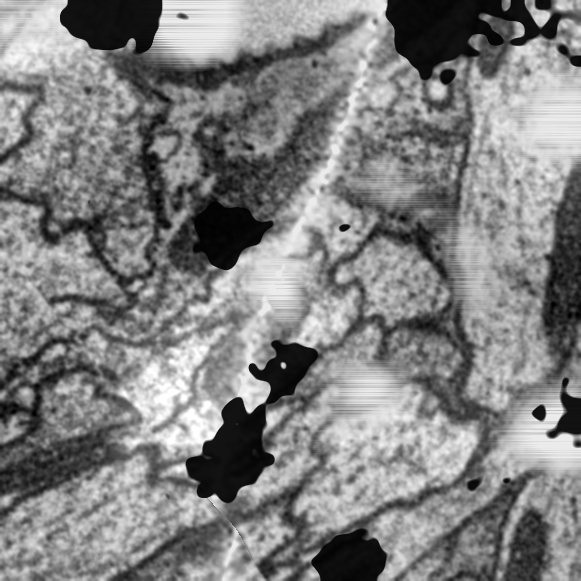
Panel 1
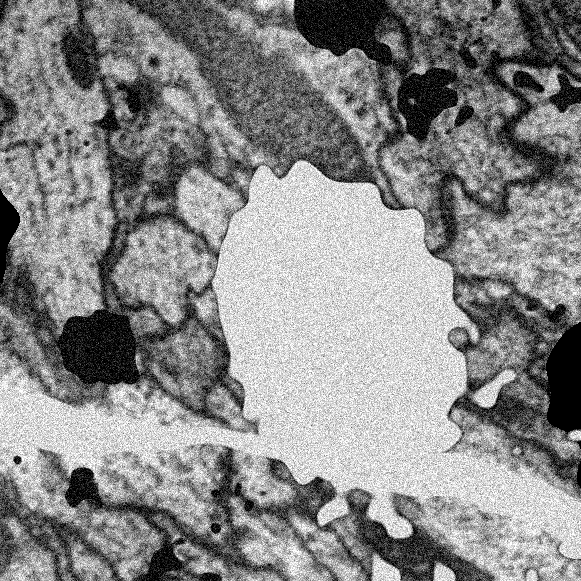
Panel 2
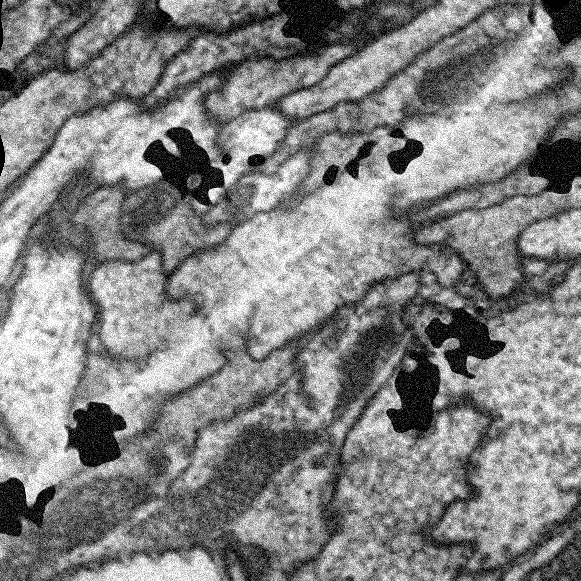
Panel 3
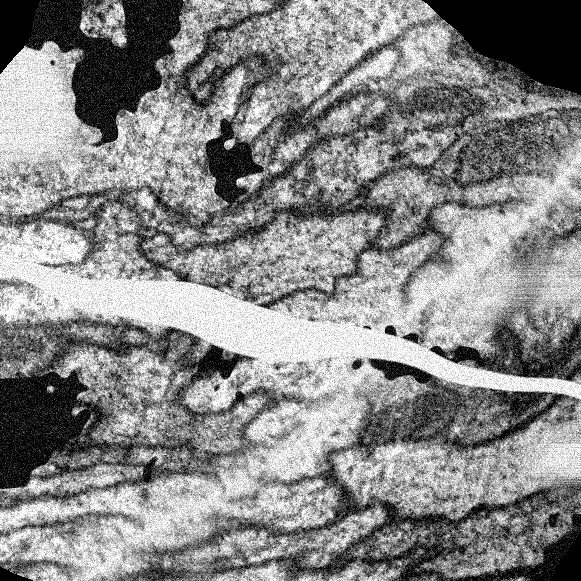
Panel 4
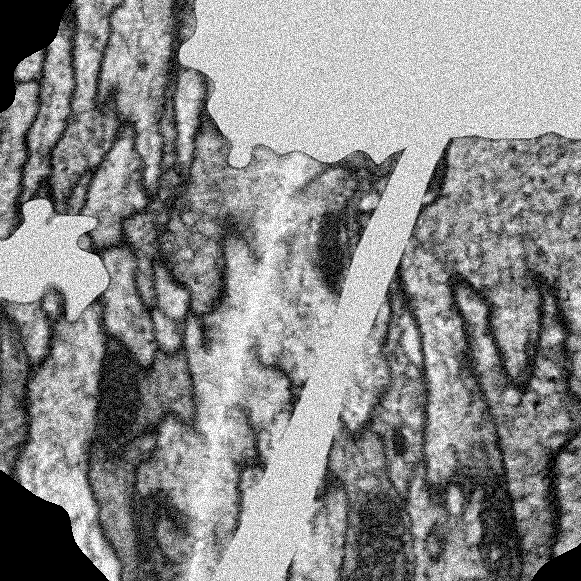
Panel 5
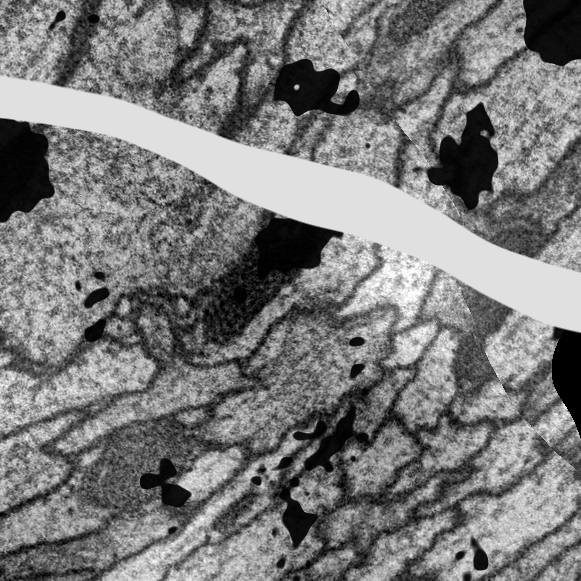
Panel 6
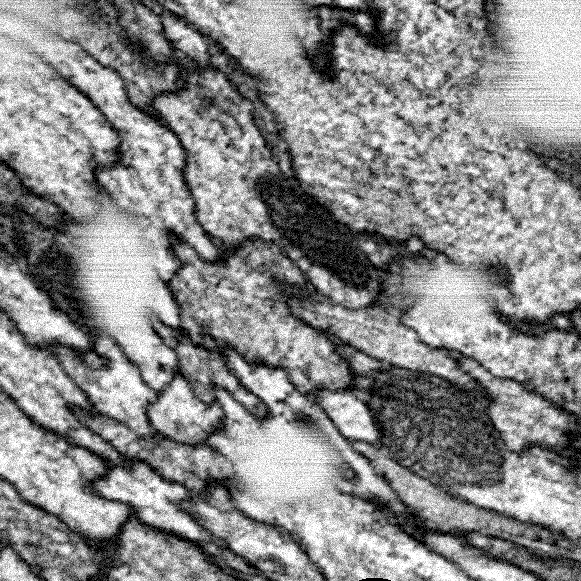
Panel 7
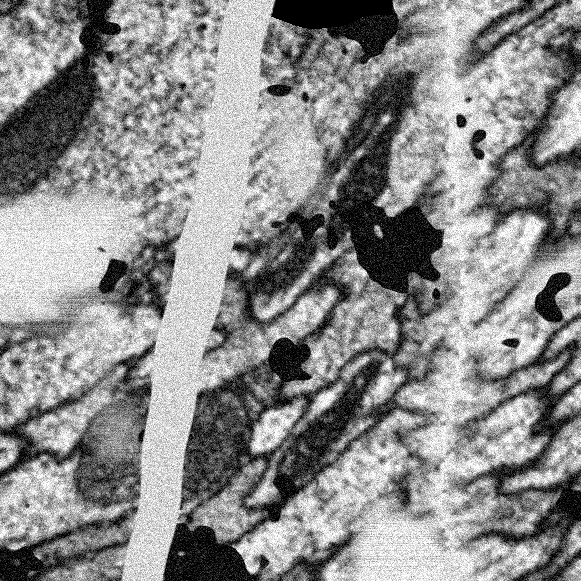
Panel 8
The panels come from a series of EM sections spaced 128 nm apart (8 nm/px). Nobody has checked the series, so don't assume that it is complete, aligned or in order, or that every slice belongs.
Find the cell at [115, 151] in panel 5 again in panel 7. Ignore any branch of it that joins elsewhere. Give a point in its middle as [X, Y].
[178, 414]

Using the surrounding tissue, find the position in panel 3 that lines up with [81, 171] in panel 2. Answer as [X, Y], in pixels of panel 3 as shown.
[60, 361]

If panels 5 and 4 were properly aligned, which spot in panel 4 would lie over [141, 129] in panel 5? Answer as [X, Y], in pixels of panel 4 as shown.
[159, 487]

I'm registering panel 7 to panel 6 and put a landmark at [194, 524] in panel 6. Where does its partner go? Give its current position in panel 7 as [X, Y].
[392, 495]

